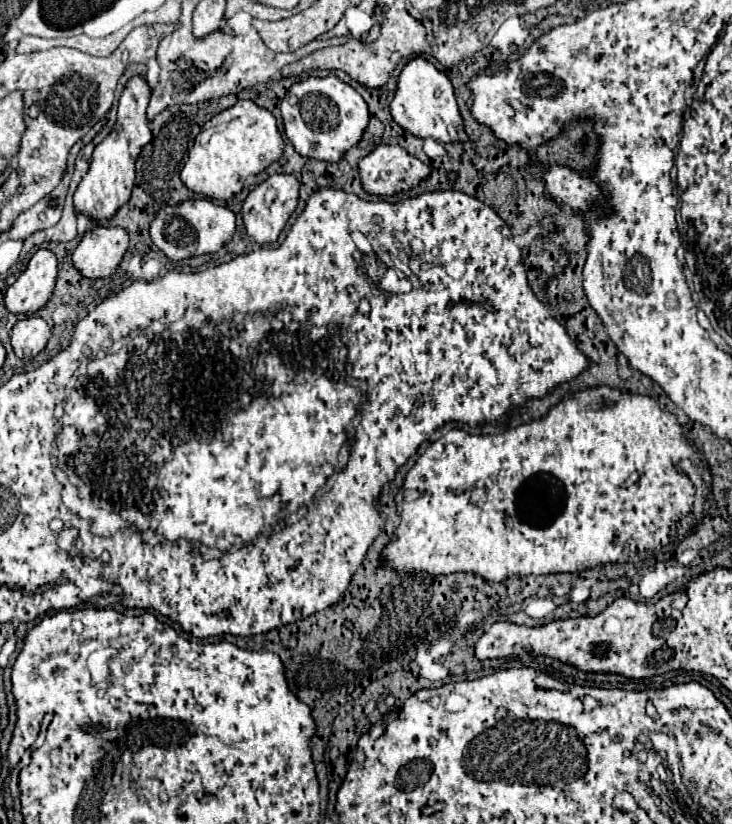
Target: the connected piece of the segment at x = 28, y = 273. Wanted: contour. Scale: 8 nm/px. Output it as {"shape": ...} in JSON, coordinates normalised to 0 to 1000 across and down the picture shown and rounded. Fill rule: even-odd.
{"shape":[[[55,301],[38,318],[36,328],[11,350],[5,369],[19,381],[52,379],[71,359],[77,342],[77,311],[66,301]]]}

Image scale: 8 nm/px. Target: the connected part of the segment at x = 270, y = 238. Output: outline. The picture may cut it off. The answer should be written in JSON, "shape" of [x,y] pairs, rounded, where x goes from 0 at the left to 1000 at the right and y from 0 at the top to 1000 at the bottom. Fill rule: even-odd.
{"shape":[[[372,211],[339,235],[339,240],[333,243],[333,250],[331,250],[331,267],[333,267],[336,282],[350,294],[369,296],[383,286],[385,277],[391,274],[396,260],[402,257],[402,252],[407,248],[407,226],[410,223],[399,211]]]}

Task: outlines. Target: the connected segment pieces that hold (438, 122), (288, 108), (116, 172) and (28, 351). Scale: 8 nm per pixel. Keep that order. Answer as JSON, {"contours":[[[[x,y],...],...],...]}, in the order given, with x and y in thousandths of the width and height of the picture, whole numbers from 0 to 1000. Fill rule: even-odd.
{"contours":[[[[577,68],[563,70],[546,85],[538,121],[533,124],[533,138],[541,150],[546,150],[555,160],[571,167],[593,167],[598,172],[612,172],[612,153],[620,153],[626,158],[626,170],[634,170],[637,165],[631,160],[631,141],[626,136],[615,97],[607,87],[596,85],[596,80]]],[[[421,92],[396,104],[385,119],[388,160],[410,189],[462,197],[473,182],[486,177],[503,153],[503,129],[497,119],[462,92]]],[[[183,90],[175,100],[172,107],[161,121],[161,146],[153,160],[128,180],[123,204],[112,221],[107,223],[107,231],[101,233],[101,250],[104,257],[112,257],[123,265],[150,265],[156,257],[169,250],[178,243],[180,228],[183,228],[183,197],[194,182],[197,175],[208,170],[205,155],[202,155],[202,143],[199,143],[199,131],[208,117],[208,107],[202,104],[197,92]]],[[[36,383],[14,403],[16,422],[25,434],[44,434],[60,425],[68,410],[68,396],[55,383]]]]}

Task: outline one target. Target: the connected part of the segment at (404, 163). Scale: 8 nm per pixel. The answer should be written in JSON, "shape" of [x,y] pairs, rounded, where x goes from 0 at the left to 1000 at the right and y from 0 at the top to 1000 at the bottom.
{"shape":[[[519,175],[514,177],[503,189],[497,189],[489,199],[489,211],[495,218],[495,226],[503,235],[514,238],[536,238],[549,231],[560,231],[574,218],[579,218],[587,211],[587,201],[574,197],[571,192],[560,189],[549,177],[541,175]]]}

